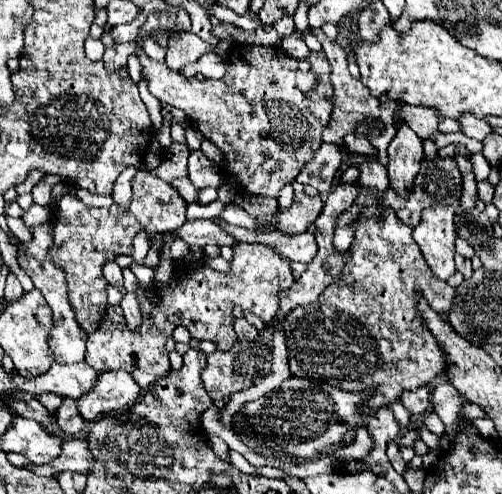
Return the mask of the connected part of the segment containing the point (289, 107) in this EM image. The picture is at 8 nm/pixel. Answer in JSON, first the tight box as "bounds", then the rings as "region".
{"bounds":[102,43,334,197],"region":[[[122,43],[112,45],[106,49],[102,61],[108,71],[126,69],[126,61],[120,61],[120,55],[136,55],[142,65],[142,79],[148,81],[148,91],[160,101],[170,103],[172,107],[182,109],[190,123],[216,147],[222,149],[226,155],[224,175],[234,185],[242,187],[244,191],[260,197],[280,197],[280,189],[294,181],[296,173],[300,173],[302,165],[310,161],[320,149],[322,131],[326,129],[332,113],[332,99],[334,89],[330,83],[330,65],[324,53],[310,53],[306,59],[292,59],[288,57],[282,47],[260,47],[260,45],[232,45],[228,59],[236,59],[228,65],[226,75],[222,79],[208,79],[208,81],[186,81],[176,71],[168,69],[166,63],[154,63],[136,43]]]}

